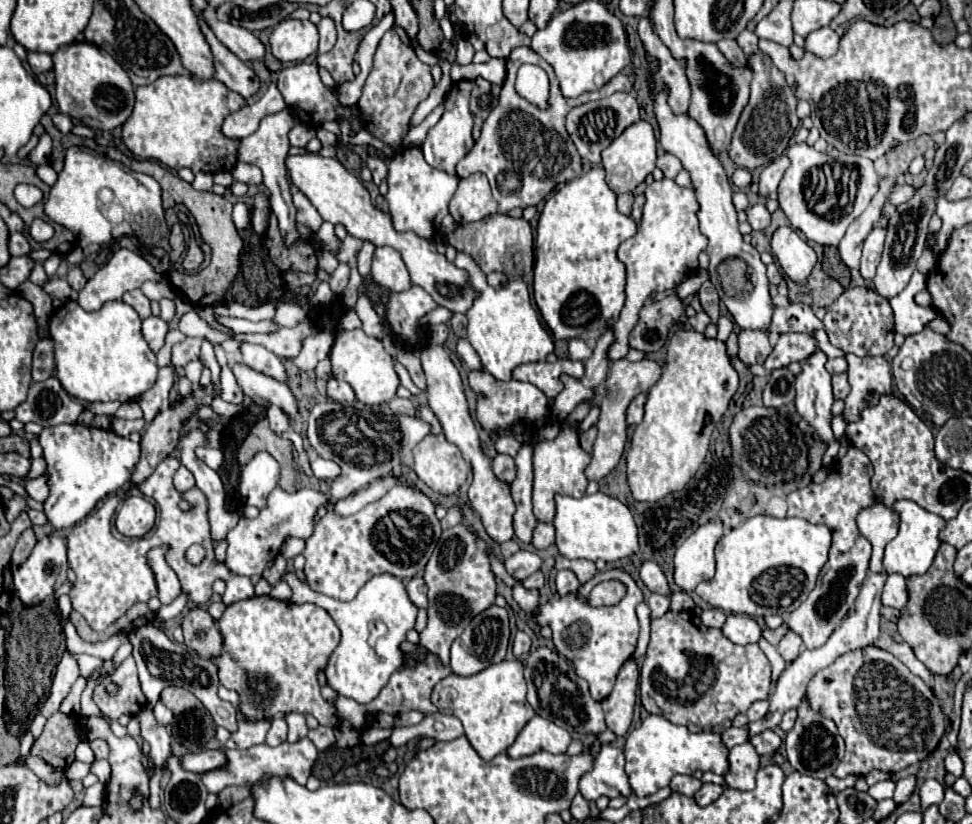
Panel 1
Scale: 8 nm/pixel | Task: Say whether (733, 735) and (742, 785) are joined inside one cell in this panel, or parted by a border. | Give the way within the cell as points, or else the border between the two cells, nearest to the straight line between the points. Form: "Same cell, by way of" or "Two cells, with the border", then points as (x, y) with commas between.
Two cells, with the border (730, 750), (733, 747), (735, 747), (735, 745), (741, 745), (741, 743), (746, 743), (748, 740), (750, 740)

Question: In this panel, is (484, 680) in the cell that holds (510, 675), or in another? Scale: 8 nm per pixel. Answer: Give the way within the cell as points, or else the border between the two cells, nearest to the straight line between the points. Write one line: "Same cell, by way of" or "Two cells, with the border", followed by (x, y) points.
Same cell, by way of (502, 686)

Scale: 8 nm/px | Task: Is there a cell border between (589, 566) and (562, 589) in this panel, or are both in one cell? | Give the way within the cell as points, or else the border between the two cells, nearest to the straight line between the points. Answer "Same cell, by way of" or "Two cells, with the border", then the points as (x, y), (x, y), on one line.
Two cells, with the border (557, 571), (563, 569), (570, 569), (577, 576), (577, 579), (580, 581), (580, 584)

